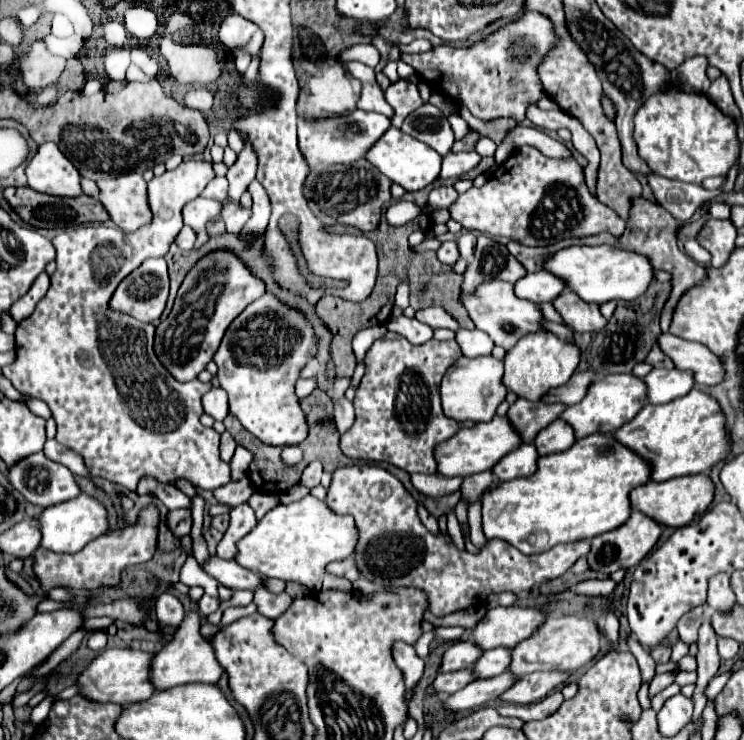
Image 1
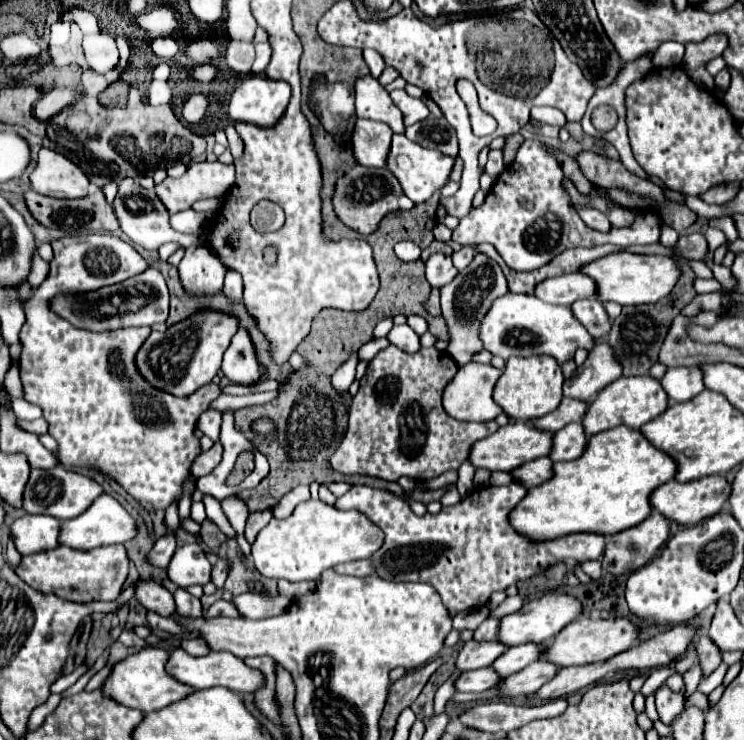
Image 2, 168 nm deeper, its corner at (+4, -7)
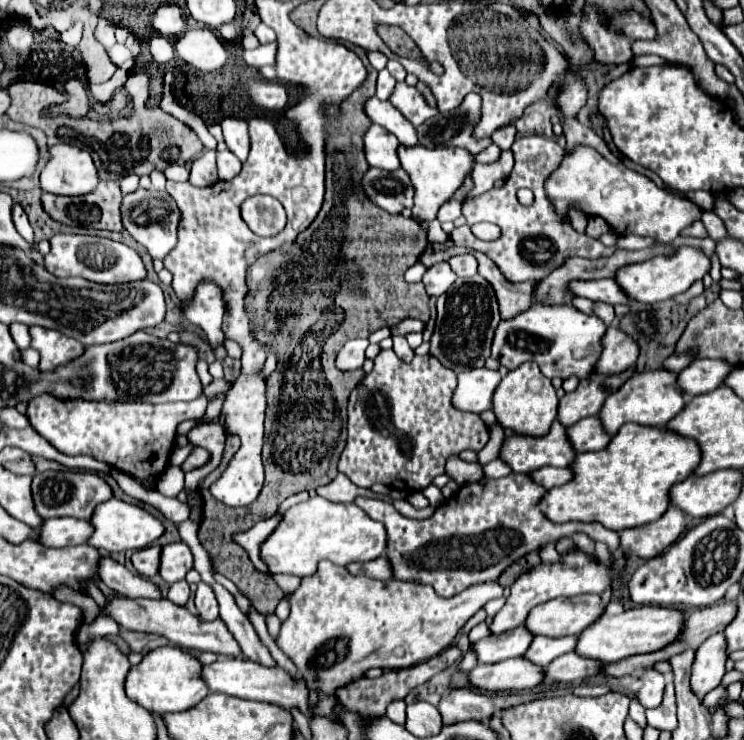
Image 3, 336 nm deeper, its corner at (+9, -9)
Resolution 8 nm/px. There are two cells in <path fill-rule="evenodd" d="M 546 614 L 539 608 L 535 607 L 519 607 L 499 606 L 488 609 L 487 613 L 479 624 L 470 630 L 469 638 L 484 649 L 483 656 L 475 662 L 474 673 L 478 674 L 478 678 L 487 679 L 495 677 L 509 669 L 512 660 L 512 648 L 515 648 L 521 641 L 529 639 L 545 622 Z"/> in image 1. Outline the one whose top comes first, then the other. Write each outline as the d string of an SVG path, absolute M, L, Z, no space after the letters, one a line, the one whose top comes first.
M499 606L488 609L487 613L479 624L470 630L469 638L474 641L484 650L495 649L495 647L510 647L515 648L521 641L529 639L545 622L546 614L539 608L535 607L519 607Z
M495 647L495 649L484 650L483 656L475 662L474 673L478 678L487 679L495 677L509 669L512 660L512 648Z

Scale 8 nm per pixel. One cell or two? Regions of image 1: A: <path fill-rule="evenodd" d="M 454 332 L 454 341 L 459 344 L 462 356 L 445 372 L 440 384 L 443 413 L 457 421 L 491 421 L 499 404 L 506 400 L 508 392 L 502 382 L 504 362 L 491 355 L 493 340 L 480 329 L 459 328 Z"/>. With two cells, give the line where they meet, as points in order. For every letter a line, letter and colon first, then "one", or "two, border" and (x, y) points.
A: two, border (490, 355), (476, 356), (462, 356)

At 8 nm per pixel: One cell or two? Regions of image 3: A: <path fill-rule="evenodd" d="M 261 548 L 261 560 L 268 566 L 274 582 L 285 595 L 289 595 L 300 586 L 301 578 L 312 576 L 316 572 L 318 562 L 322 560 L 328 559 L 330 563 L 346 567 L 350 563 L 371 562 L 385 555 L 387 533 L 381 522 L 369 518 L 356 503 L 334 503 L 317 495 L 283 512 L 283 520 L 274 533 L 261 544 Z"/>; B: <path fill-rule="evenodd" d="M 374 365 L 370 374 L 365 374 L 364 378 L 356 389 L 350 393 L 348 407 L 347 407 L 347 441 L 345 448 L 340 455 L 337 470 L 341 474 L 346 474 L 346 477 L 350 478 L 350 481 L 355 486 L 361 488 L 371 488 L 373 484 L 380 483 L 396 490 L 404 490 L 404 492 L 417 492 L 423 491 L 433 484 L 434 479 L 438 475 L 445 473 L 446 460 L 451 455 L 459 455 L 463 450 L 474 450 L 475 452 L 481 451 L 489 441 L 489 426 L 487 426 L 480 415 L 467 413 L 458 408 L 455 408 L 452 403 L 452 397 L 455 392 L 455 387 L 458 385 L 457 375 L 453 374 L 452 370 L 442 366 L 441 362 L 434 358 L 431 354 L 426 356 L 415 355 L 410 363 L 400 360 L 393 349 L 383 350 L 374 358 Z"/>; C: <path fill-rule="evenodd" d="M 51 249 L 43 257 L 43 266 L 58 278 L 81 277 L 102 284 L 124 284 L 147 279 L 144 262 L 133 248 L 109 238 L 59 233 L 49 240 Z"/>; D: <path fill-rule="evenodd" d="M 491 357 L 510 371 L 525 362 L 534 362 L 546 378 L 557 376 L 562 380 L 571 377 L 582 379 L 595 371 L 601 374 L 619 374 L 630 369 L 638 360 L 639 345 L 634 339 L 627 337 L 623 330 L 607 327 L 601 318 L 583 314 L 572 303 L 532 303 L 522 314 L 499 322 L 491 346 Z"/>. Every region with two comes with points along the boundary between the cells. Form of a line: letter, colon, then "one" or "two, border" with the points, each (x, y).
A: two, border (273, 575), (281, 572), (296, 575), (300, 578)
B: one
C: one
D: two, border (607, 327), (601, 338), (602, 350), (595, 364), (596, 370)

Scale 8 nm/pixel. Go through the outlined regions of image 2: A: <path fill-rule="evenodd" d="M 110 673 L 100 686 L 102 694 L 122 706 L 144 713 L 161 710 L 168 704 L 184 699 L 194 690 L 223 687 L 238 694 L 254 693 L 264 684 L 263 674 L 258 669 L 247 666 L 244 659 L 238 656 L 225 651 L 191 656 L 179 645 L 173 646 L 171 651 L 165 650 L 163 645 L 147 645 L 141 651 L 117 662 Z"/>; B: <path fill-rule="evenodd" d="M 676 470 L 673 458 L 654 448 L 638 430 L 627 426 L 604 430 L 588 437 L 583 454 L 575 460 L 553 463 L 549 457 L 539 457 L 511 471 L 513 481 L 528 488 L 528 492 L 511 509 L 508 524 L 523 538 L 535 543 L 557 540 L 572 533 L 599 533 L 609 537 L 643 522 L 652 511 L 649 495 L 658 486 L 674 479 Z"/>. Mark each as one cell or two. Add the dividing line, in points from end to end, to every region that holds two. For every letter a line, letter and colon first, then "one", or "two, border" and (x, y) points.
A: two, border (170, 651), (164, 665), (165, 670), (193, 690)
B: two, border (554, 463), (551, 466), (550, 477), (528, 489)

